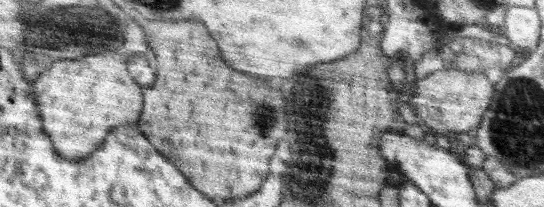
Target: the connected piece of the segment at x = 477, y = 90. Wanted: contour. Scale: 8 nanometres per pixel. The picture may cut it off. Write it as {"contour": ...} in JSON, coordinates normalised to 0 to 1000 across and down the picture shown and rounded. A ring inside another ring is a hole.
{"contour":[[[836,333],[796,348],[789,372],[767,382],[754,502],[768,580],[789,609],[801,652],[860,643],[886,594],[888,556],[910,459],[910,411],[893,357],[866,357]]]}

